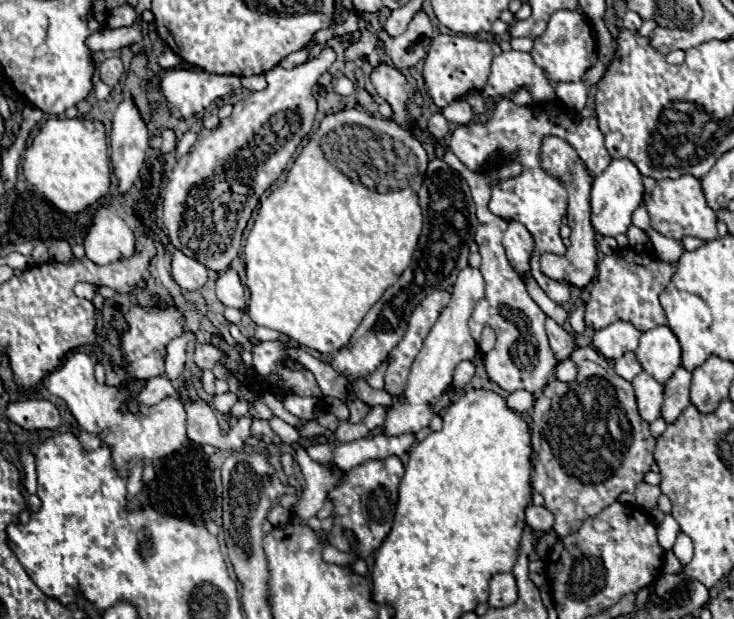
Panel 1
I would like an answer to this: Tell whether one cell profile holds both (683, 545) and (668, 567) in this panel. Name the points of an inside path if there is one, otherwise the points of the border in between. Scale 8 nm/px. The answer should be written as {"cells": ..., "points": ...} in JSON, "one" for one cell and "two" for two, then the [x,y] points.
{"cells":"two","points":[[672,550],[672,552],[677,556],[677,559],[679,559],[679,561],[681,562],[682,568]]}

